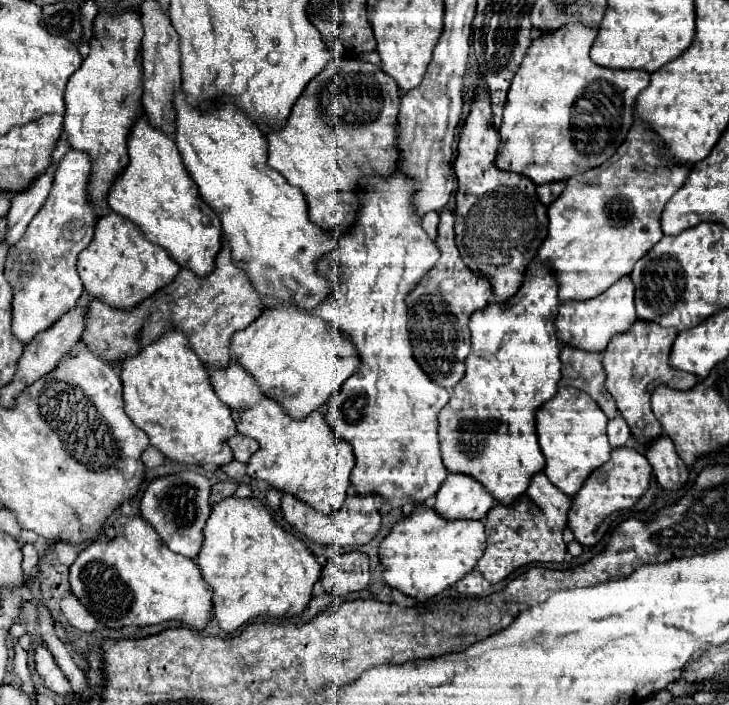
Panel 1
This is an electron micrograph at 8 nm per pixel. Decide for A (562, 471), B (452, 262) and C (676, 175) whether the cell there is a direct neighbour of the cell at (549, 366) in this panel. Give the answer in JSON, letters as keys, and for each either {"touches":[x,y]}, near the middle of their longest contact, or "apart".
{"A":{"touches":[536,432]},"B":{"touches":[470,342]},"C":{"touches":[552,275]}}

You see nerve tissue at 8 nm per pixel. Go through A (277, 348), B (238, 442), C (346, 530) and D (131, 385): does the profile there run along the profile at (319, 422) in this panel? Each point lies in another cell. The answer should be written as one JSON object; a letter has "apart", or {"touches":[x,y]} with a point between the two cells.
{"A":{"touches":[271,397]},"B":{"touches":[255,440]},"C":{"touches":[310,505]},"D":{"touches":[222,400]}}

